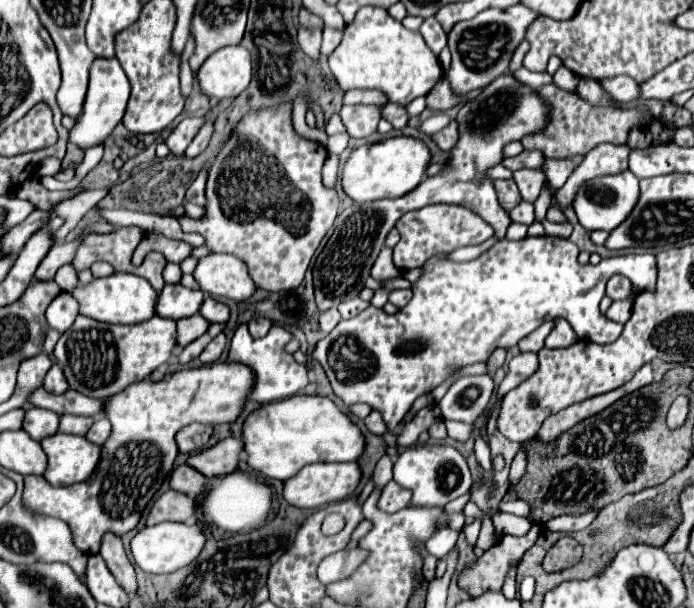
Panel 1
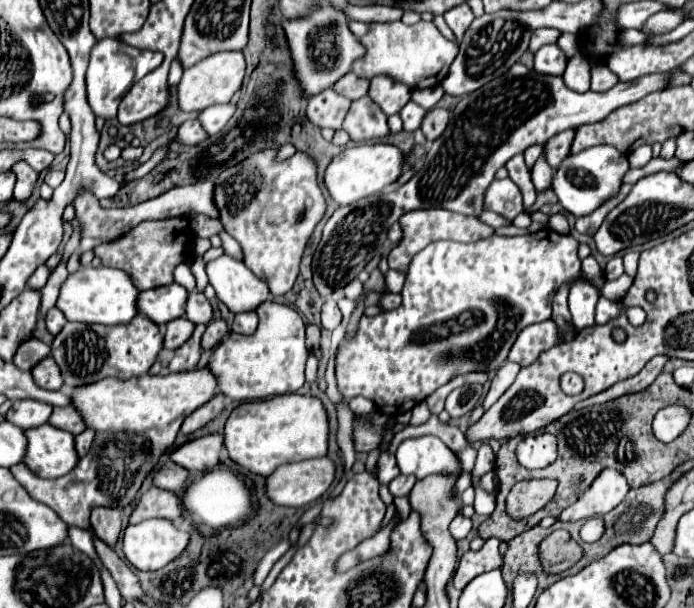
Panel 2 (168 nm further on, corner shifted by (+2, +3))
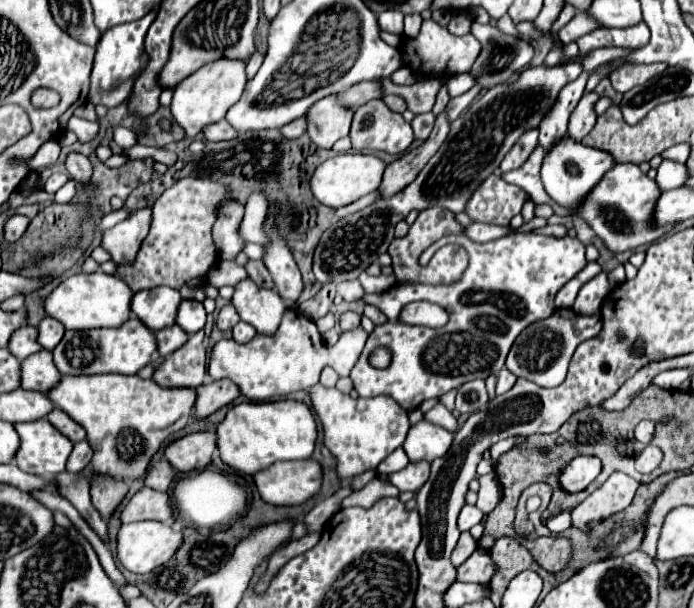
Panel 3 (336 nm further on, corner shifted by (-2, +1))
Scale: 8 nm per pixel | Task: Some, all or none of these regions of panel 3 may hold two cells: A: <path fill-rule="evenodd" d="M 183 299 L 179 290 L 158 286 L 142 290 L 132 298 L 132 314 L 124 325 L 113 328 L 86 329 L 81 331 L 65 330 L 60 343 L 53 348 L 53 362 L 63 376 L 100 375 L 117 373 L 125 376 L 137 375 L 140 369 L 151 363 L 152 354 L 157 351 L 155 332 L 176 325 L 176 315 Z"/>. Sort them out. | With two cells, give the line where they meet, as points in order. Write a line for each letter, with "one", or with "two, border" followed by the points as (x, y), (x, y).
A: two, border (132, 314), (137, 316), (154, 332)

